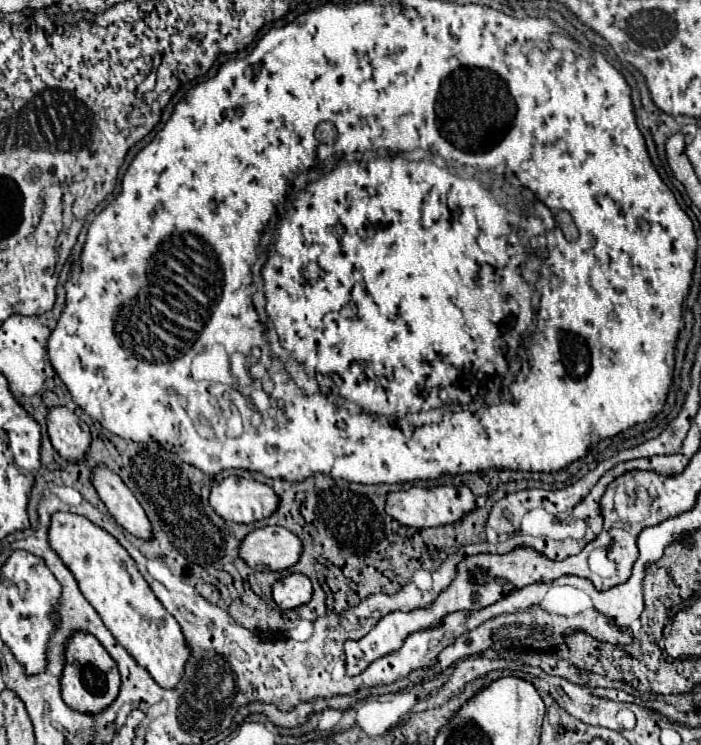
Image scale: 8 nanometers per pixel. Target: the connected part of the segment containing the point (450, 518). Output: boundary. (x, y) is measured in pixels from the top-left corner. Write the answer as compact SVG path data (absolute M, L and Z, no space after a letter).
M412 486L408 490L388 492L386 496L386 512L400 524L414 526L414 528L430 528L430 526L456 522L466 512L470 512L474 504L476 504L474 494L466 486L432 486L432 488Z

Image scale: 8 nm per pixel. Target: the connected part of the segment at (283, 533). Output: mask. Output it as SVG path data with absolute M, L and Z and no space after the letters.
M264 526L248 532L238 548L252 570L284 570L298 562L300 540L282 526Z

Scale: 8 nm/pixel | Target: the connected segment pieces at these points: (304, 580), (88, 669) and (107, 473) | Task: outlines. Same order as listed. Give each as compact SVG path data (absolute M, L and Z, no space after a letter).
M288 574L286 578L276 580L272 586L272 598L282 610L306 604L310 596L312 596L312 584L310 578L304 574Z
M74 632L66 640L64 650L64 670L60 676L60 688L62 688L62 700L86 714L96 714L110 706L120 690L120 674L116 668L116 662L112 656L102 648L102 644L96 640L96 636L90 636L90 632Z
M98 464L92 468L92 484L100 500L106 504L108 512L124 530L144 540L152 536L150 520L146 518L140 502L134 498L134 494L126 488L116 472L112 472L106 464Z

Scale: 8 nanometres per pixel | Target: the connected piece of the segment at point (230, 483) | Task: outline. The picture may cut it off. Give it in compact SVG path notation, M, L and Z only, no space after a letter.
M226 476L210 490L210 506L228 522L250 524L270 516L278 506L274 490L258 480Z

